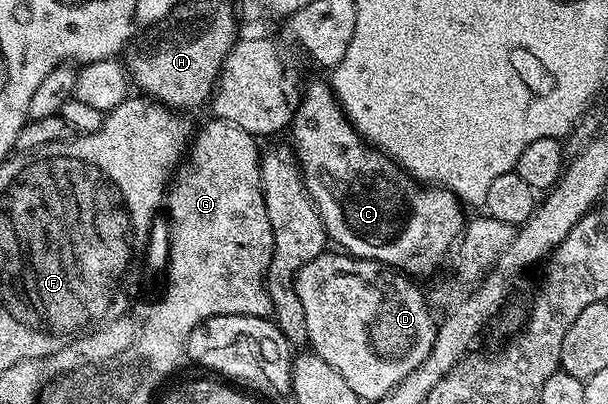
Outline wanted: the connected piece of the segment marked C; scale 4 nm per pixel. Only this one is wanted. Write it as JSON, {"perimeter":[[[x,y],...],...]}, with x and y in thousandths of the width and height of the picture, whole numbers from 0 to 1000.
{"perimeter":[[[536,203],[512,205],[505,215],[505,228],[498,235],[498,248],[490,248],[488,262],[484,267],[479,287],[479,309],[475,317],[477,361],[482,366],[485,391],[492,406],[492,418],[498,428],[498,443],[505,450],[505,475],[512,480],[512,493],[518,502],[518,515],[525,520],[528,547],[538,569],[539,594],[546,604],[551,601],[553,614],[563,616],[572,631],[582,631],[587,641],[612,641],[622,651],[630,651],[635,661],[641,661],[658,676],[668,676],[676,686],[691,686],[689,681],[709,681],[729,651],[729,639],[743,629],[745,614],[755,597],[765,559],[765,540],[762,542],[762,522],[765,525],[763,505],[755,500],[752,485],[745,475],[735,470],[734,463],[720,458],[697,458],[688,443],[676,441],[648,394],[640,391],[630,374],[622,374],[620,366],[612,364],[602,344],[595,344],[589,329],[584,327],[584,314],[564,275],[564,262],[551,240],[549,225]]]}

